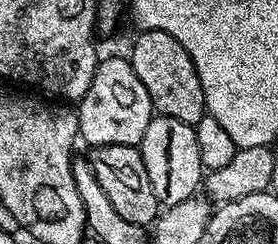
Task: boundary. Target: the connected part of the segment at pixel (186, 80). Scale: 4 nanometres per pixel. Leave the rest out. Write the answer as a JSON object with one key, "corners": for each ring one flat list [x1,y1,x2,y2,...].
{"corners":[[143,30,138,34,140,36,136,38,135,45,131,48,129,59,133,70,137,70,137,78,141,78,145,90,149,90,152,109,158,115,177,118,177,122,185,122,192,126,199,124,201,118,207,115,207,103,201,86,201,78,197,78,193,58,189,58,185,46,181,46,181,42,177,42,177,38,173,38,173,34,165,34,165,30]]}

